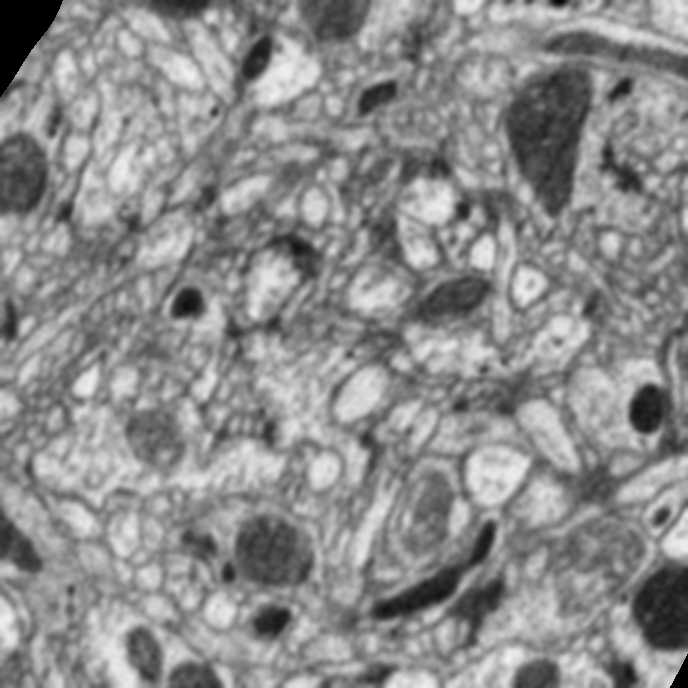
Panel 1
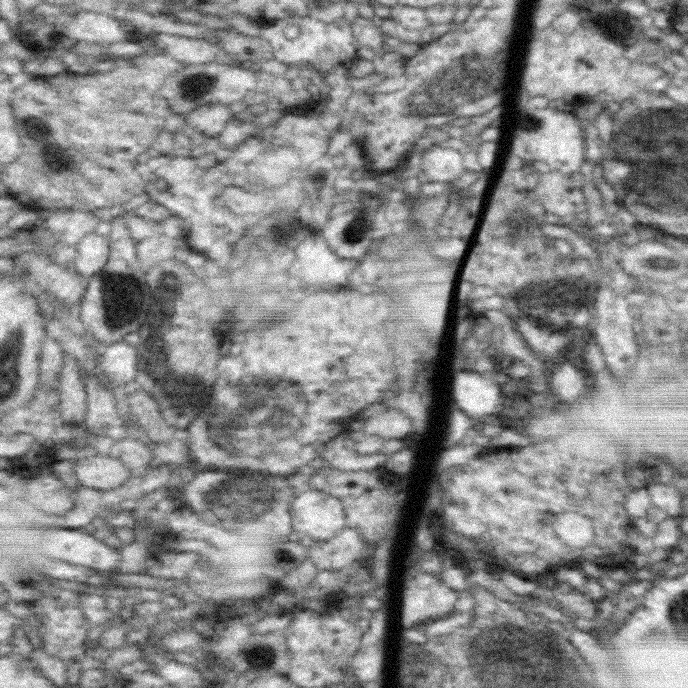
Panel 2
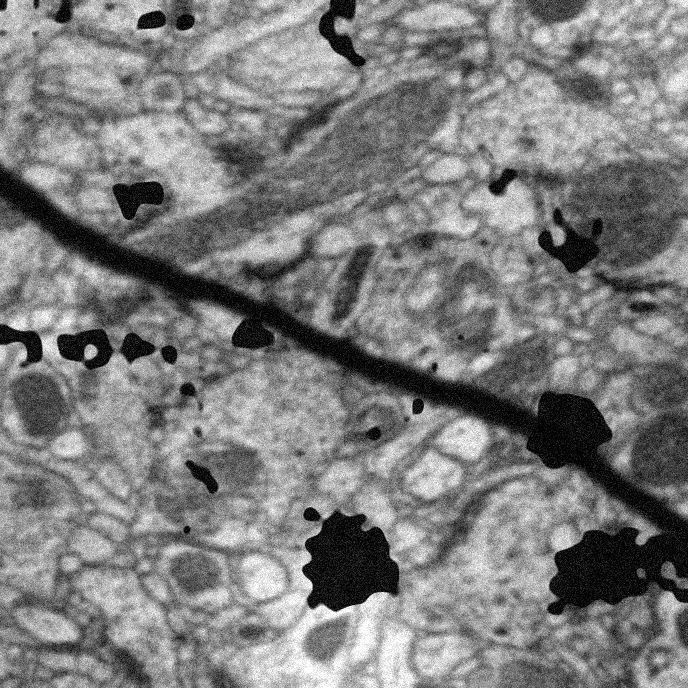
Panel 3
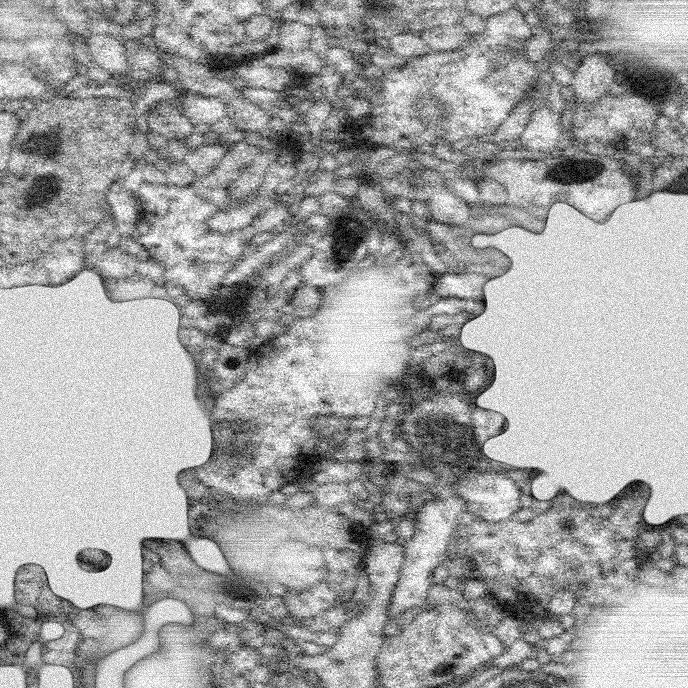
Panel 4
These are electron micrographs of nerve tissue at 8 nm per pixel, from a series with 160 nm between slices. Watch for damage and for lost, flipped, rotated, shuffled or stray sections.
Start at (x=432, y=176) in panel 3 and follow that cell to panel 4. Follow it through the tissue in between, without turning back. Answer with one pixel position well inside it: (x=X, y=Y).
(x=543, y=130)

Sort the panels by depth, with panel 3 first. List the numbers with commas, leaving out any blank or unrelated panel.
3, 2, 4, 1

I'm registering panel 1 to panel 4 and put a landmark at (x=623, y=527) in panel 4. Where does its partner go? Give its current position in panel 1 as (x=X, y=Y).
(x=598, y=189)

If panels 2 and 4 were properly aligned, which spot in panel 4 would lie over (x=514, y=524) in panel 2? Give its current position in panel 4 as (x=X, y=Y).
(x=534, y=584)

